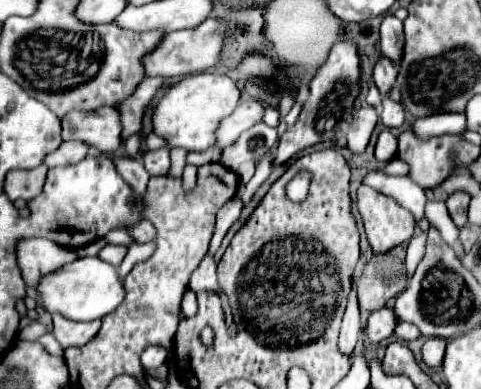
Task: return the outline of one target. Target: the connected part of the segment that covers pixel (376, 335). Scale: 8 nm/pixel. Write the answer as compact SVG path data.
M385 306L367 318L367 322L363 324L363 336L365 340L369 340L369 344L379 344L381 340L393 334L395 324L397 324L397 318L393 316L393 310Z

